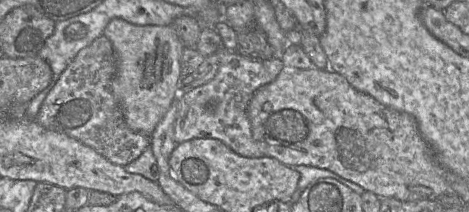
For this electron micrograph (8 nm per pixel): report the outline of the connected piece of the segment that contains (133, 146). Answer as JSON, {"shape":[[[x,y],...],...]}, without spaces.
{"shape":[[[103,34],[81,49],[44,99],[36,121],[45,129],[72,137],[93,148],[114,164],[125,166],[149,147],[150,137],[131,130],[112,93],[116,56]]]}

